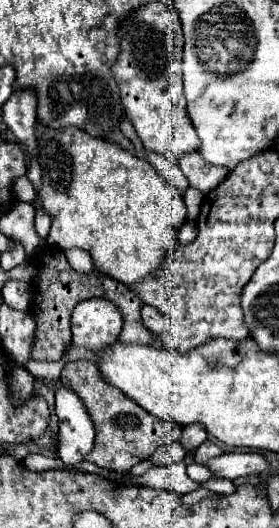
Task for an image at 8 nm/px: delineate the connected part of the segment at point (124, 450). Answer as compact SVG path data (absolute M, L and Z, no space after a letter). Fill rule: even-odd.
M86 360L68 362L64 366L60 378L72 392L76 392L82 398L82 402L94 422L94 430L96 430L94 440L96 442L94 442L94 450L90 450L90 458L86 458L88 462L94 462L96 466L106 468L106 470L128 472L134 464L138 464L142 460L150 460L156 448L166 446L180 438L180 426L168 424L160 418L148 414L134 400L130 400L126 394L122 394L118 388L102 382L100 372L94 366L94 362L86 362Z

